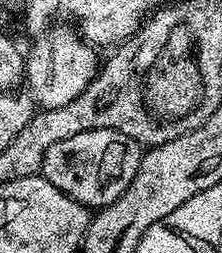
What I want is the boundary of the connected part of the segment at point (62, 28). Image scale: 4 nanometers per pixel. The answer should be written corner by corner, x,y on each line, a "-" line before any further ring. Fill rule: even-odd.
68,24
49,26
33,42
36,43
33,44
32,51
27,51
24,59
27,89
43,109
62,108
70,104
70,100
77,98
96,77
98,73
97,51

